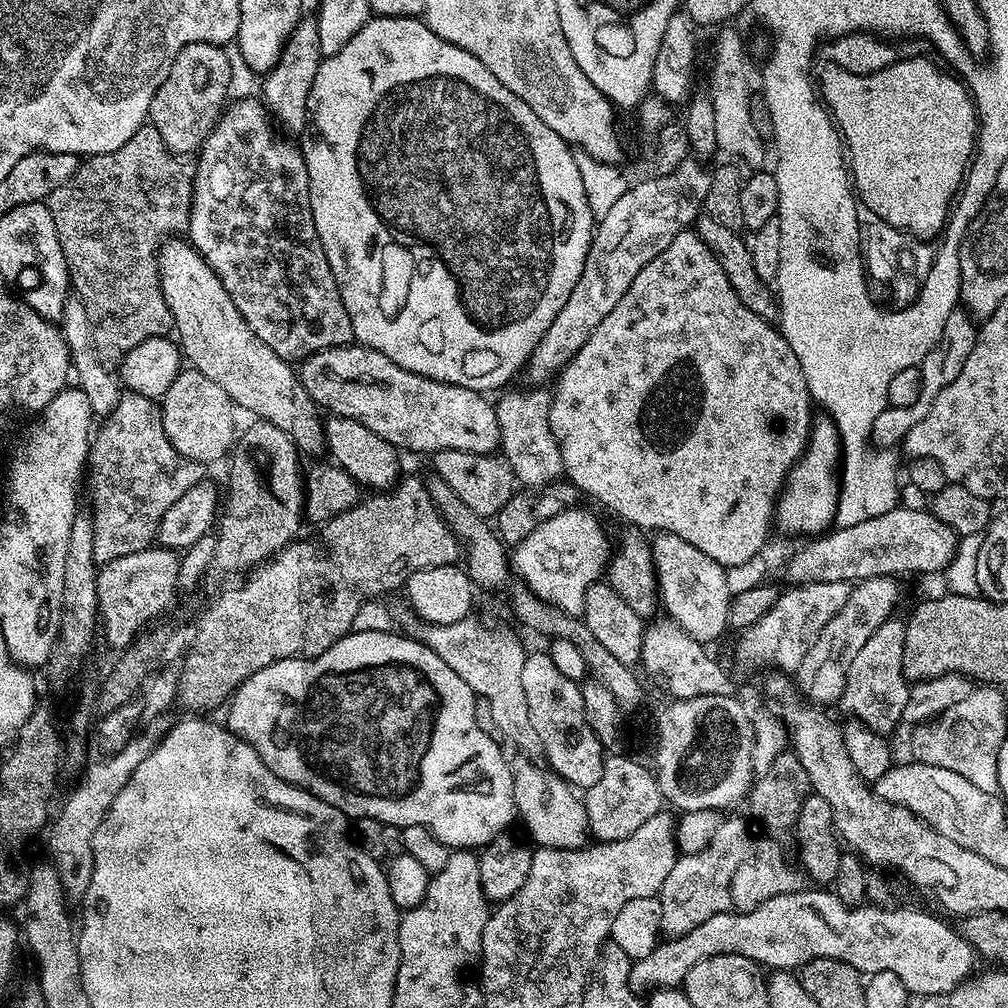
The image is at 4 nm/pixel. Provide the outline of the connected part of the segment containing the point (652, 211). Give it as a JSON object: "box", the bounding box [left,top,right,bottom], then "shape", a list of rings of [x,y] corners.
{"box":[526,158,711,386],"shape":[[[689,158],[686,162],[682,162],[682,166],[678,166],[678,170],[670,170],[670,174],[649,175],[648,180],[640,180],[637,184],[635,181],[618,202],[610,207],[605,216],[598,220],[592,234],[590,250],[586,254],[586,266],[582,266],[582,274],[574,290],[570,290],[566,306],[558,310],[554,322],[550,322],[550,330],[542,334],[538,346],[534,346],[532,357],[528,359],[526,373],[528,372],[532,378],[533,385],[542,386],[546,384],[544,383],[546,380],[551,381],[559,377],[560,371],[574,358],[574,354],[582,350],[586,338],[594,334],[598,322],[602,322],[602,318],[606,318],[606,314],[610,314],[610,310],[614,310],[614,306],[622,302],[622,294],[626,294],[626,290],[630,290],[630,282],[638,278],[638,270],[642,270],[646,262],[654,262],[654,258],[658,258],[658,254],[662,254],[662,250],[666,250],[666,246],[674,242],[677,234],[685,231],[696,217],[701,215],[706,190],[710,190],[711,178],[711,171],[699,159]]]}

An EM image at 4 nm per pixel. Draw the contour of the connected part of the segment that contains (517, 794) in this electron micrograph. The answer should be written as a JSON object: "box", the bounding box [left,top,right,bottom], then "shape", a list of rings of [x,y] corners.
{"box":[511,758,590,850],"shape":[[[520,758],[517,764],[511,765],[512,781],[514,782],[514,802],[516,803],[516,816],[528,827],[532,835],[531,843],[542,848],[561,848],[562,850],[574,850],[583,848],[589,843],[590,833],[588,830],[588,819],[584,809],[584,801],[578,795],[577,789],[567,784],[558,773],[543,763],[532,758]]]}

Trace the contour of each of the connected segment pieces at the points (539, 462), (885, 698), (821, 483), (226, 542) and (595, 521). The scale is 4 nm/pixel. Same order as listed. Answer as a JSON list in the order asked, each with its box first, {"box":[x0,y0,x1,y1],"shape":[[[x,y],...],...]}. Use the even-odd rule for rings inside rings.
[{"box":[495,388,563,490],"shape":[[[542,388],[529,389],[505,391],[500,394],[502,395],[500,400],[495,401],[495,406],[498,414],[501,453],[510,462],[517,483],[527,489],[535,490],[555,483],[563,473],[563,464],[561,450],[550,430],[551,393]]]},{"box":[838,618,910,734],"shape":[[[891,618],[882,622],[870,634],[850,665],[850,672],[846,674],[846,686],[838,701],[839,707],[849,712],[849,717],[881,734],[891,733],[905,719],[908,706],[910,682],[904,677],[902,666],[905,627],[903,619]]]},{"box":[774,414,840,538],"shape":[[[820,414],[812,421],[812,433],[808,435],[808,445],[804,447],[796,465],[788,471],[784,487],[776,497],[774,524],[777,529],[792,536],[814,538],[833,527],[836,507],[840,497],[840,435],[836,423],[826,414]]]},{"box":[213,419,306,572],"shape":[[[257,419],[256,424],[252,424],[248,429],[239,433],[238,439],[235,441],[234,447],[230,453],[230,461],[232,465],[228,468],[228,501],[226,499],[222,504],[222,511],[218,516],[218,527],[215,529],[214,535],[217,538],[217,546],[214,550],[213,565],[215,570],[220,572],[242,572],[255,569],[257,566],[269,561],[277,552],[288,547],[297,539],[298,533],[296,531],[300,528],[300,520],[304,516],[304,490],[306,487],[305,477],[302,475],[302,468],[300,472],[300,460],[302,461],[301,453],[298,451],[296,444],[291,438],[282,430],[278,430],[278,426],[274,426],[268,420]]]},{"box":[510,506,610,616],"shape":[[[569,506],[564,511],[554,514],[542,526],[530,530],[521,544],[515,545],[510,556],[510,564],[521,576],[528,591],[533,592],[541,600],[554,604],[563,612],[569,612],[571,616],[580,616],[584,610],[584,599],[589,586],[597,583],[605,575],[610,559],[610,547],[608,548],[608,536],[600,525],[600,520],[592,512],[587,512],[581,506]]]}]

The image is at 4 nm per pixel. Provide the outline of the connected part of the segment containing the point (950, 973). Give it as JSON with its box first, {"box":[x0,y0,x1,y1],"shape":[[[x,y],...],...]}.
{"box":[628,890,978,998],"shape":[[[801,890],[799,892],[787,892],[786,894],[778,894],[774,898],[770,898],[766,902],[762,902],[754,910],[749,912],[738,912],[729,910],[722,914],[714,914],[714,918],[706,918],[706,922],[702,922],[702,926],[694,926],[694,930],[690,930],[681,936],[674,936],[665,939],[663,942],[657,944],[654,950],[650,950],[650,954],[646,954],[646,958],[632,961],[632,969],[628,975],[628,981],[632,987],[632,991],[637,994],[647,993],[653,988],[680,988],[683,985],[686,974],[690,974],[690,970],[694,970],[694,966],[698,966],[698,962],[702,962],[702,958],[714,958],[718,954],[738,954],[742,958],[750,958],[755,960],[761,966],[767,966],[772,970],[799,970],[805,964],[810,963],[814,958],[834,958],[846,962],[850,966],[854,966],[862,974],[871,974],[873,972],[889,972],[890,974],[898,974],[898,978],[902,978],[902,986],[906,986],[906,990],[913,997],[923,998],[925,996],[937,996],[943,992],[954,990],[959,984],[963,984],[965,980],[973,975],[976,960],[978,961],[977,953],[974,951],[972,945],[964,941],[963,935],[959,931],[956,932],[944,920],[939,920],[936,916],[931,916],[928,912],[919,912],[916,908],[880,908],[884,906],[872,906],[876,908],[868,908],[869,906],[861,906],[859,908],[851,908],[846,906],[839,898],[836,897],[835,892],[831,890],[816,890],[820,892],[807,892]]]}

